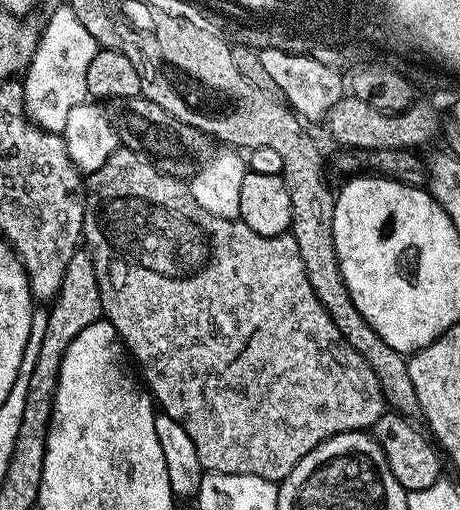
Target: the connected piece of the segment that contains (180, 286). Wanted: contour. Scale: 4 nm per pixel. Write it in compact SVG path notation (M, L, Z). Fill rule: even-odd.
M119 145L118 150L112 152L112 156L108 156L98 171L89 175L84 182L86 211L82 221L82 237L96 268L105 321L114 325L129 357L138 361L142 369L141 381L160 407L161 413L172 416L172 420L176 420L180 428L188 432L189 439L196 446L196 456L200 456L203 471L260 476L269 482L281 483L283 478L290 475L292 468L296 468L296 464L300 464L300 460L304 460L304 456L308 456L308 452L312 452L312 448L321 442L344 432L369 431L380 415L387 413L386 397L380 388L380 380L364 356L342 338L340 328L324 304L320 304L312 284L308 282L308 272L304 272L304 259L300 256L300 247L293 234L287 232L280 236L260 236L241 220L212 216L212 212L196 204L196 196L192 196L185 181L181 182L153 165L157 166L147 155Z

